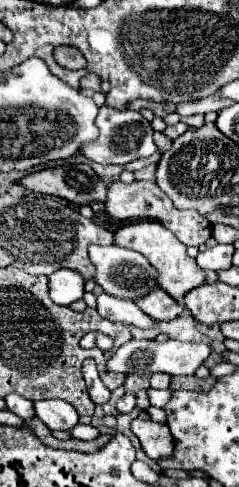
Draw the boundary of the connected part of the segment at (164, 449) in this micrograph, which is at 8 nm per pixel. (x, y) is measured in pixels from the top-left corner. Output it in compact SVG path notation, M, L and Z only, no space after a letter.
M134 419L132 421L132 431L138 437L144 453L150 459L160 459L160 457L170 457L174 449L174 437L168 429L168 425L154 423L154 421L142 421Z

